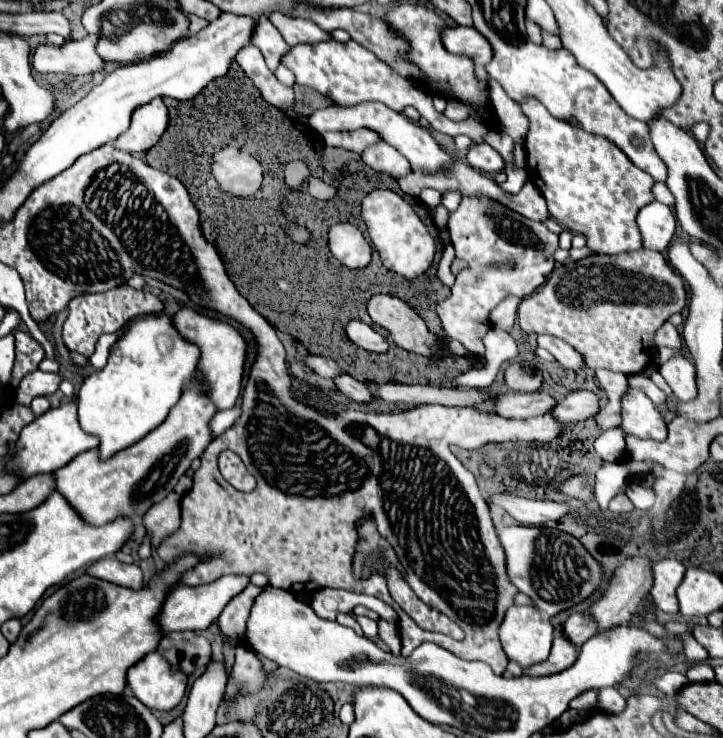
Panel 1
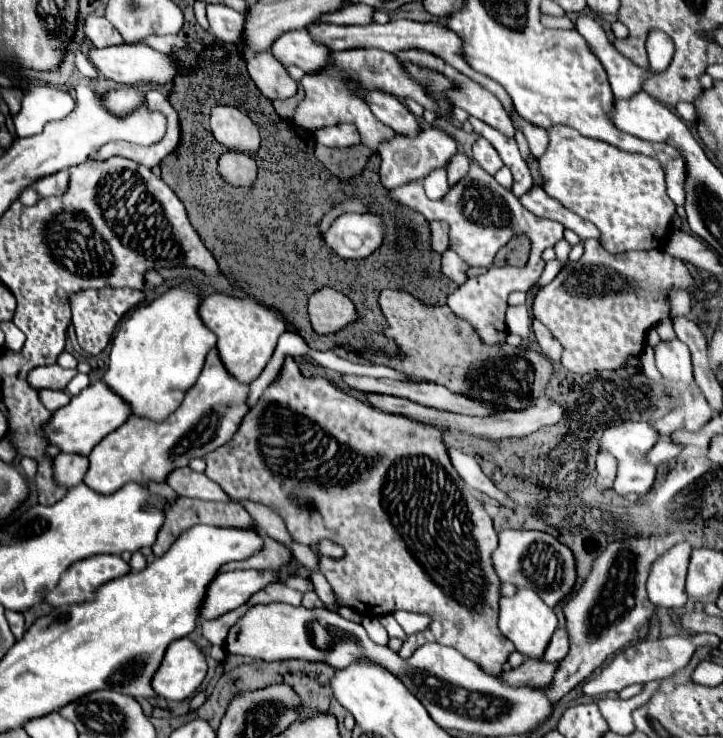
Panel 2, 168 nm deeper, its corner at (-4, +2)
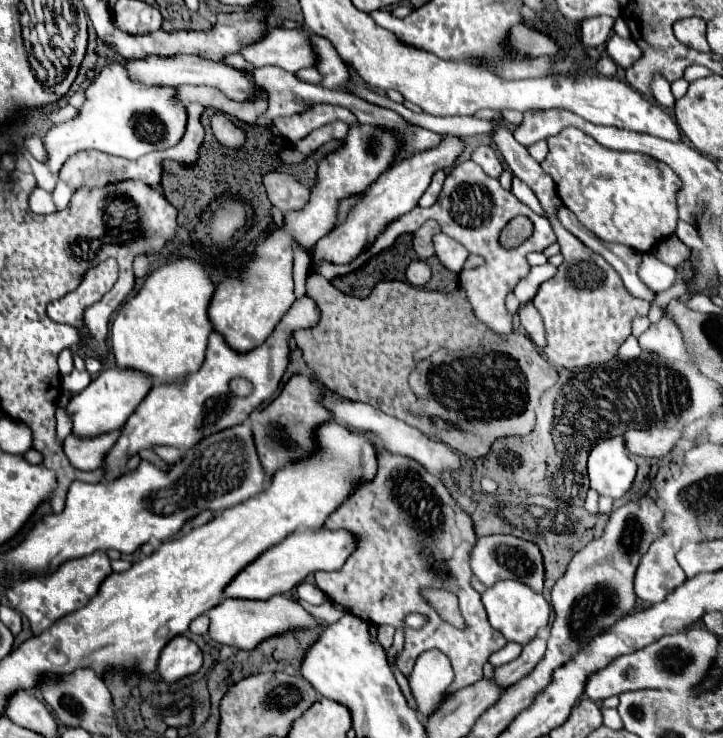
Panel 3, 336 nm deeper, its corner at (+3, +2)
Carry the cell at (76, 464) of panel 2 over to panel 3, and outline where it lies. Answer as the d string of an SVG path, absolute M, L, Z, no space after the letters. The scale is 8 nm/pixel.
M114 430L114 432L106 432L102 436L92 436L92 438L78 438L70 434L64 440L64 452L70 464L74 464L78 470L100 468L104 464L106 454L120 438L120 432L122 430Z

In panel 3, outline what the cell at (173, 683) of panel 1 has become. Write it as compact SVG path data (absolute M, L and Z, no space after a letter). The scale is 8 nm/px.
M182 634L172 638L164 646L164 650L160 652L160 660L158 660L158 672L162 680L166 682L176 682L184 676L190 676L198 672L200 666L202 666L200 646Z

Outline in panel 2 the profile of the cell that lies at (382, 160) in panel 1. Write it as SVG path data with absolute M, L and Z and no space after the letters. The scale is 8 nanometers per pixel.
M353 48L353 50L345 50L345 52L331 52L329 54L329 64L317 72L317 74L305 74L301 80L301 86L305 88L305 100L303 104L297 106L297 112L293 116L293 122L301 128L307 130L319 130L323 126L333 126L333 124L341 124L341 122L353 122L361 134L361 142L373 152L379 152L381 142L393 138L395 132L375 120L375 116L369 110L369 104L357 96L355 92L351 92L349 88L349 80L357 80L359 84L363 84L365 88L373 88L373 90L381 90L387 94L393 94L401 100L413 98L417 100L425 110L431 110L437 118L451 122L449 116L439 112L439 102L405 70L401 68L401 64L393 54L389 52L381 52L377 48Z

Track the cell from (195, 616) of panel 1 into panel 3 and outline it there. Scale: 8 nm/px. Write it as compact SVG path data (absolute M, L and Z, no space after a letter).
M340 528L340 530L304 530L294 532L288 538L284 538L280 544L266 550L258 560L254 560L250 566L246 566L226 588L226 596L230 598L258 598L266 600L274 594L284 594L298 586L308 574L314 574L318 570L336 570L340 568L346 558L356 550L356 538L352 532Z

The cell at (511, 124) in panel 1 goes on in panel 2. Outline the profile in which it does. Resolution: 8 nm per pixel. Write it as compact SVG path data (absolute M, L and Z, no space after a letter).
M513 110L513 112L515 112L515 122L519 124L521 132L525 134L525 138L527 138L527 142L529 142L531 154L533 154L535 158L539 158L539 156L545 152L545 148L547 148L547 130L543 130L541 126L535 126L535 124L531 124L531 122L527 122L523 116L519 116L517 110Z

